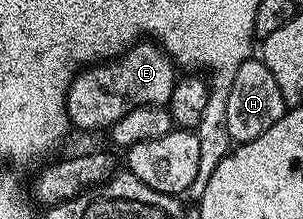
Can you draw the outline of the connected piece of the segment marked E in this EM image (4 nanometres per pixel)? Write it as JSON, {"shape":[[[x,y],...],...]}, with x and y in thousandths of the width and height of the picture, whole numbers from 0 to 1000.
{"shape":[[[452,187],[413,228],[409,247],[340,288],[294,297],[254,342],[224,411],[224,557],[241,584],[267,580],[267,603],[304,607],[327,580],[363,589],[389,534],[416,534],[429,498],[459,489],[551,489],[561,425],[574,425],[574,388],[587,356],[584,292],[545,242],[512,187]]]}

